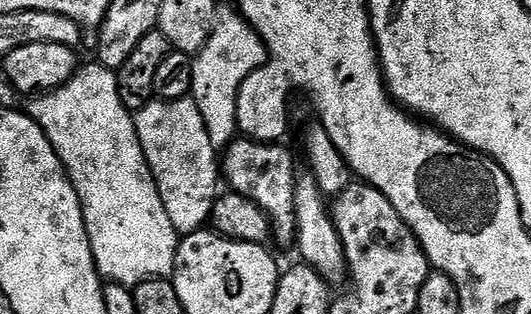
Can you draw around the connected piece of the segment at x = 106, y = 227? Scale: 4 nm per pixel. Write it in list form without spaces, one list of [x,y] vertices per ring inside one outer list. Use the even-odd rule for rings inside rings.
[[[98,61],[80,66],[75,76],[55,91],[48,91],[32,98],[26,114],[49,137],[57,157],[67,170],[67,177],[75,186],[77,197],[83,206],[87,236],[91,242],[95,267],[100,276],[112,283],[135,288],[147,279],[166,279],[174,276],[179,252],[180,234],[173,229],[169,213],[165,213],[165,201],[157,189],[157,181],[145,161],[141,141],[137,137],[132,112],[119,96],[119,77],[116,72]]]

